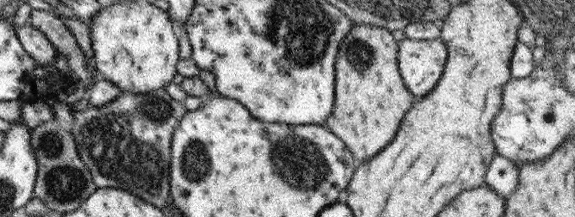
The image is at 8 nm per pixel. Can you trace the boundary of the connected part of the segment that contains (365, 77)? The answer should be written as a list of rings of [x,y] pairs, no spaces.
[[[353,24],[341,39],[334,63],[334,102],[323,125],[339,138],[359,163],[381,151],[393,139],[401,118],[415,102],[403,85],[396,64],[398,46],[385,27]]]

